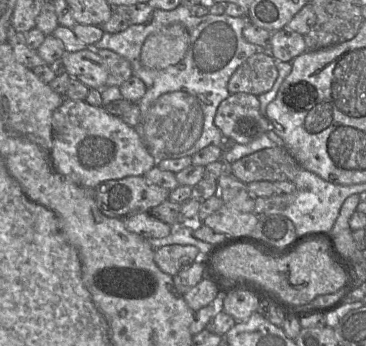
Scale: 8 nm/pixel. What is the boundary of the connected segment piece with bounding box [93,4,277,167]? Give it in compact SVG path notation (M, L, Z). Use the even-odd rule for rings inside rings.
M180 4L173 10L154 9L145 23L129 25L122 32L104 32L102 38L93 46L93 49L112 50L127 59L131 64L132 75L145 83L147 90L137 103L140 120L135 128L157 167L157 163L163 159L192 157L208 145L222 148L221 160L226 165L256 151L277 146L266 133L250 143L233 144L236 142L226 141L214 123L218 106L230 95L230 77L250 56L262 51L244 38L242 32L248 24L251 23L245 16L207 14L197 17L191 14L191 8ZM176 23L183 25L189 34L189 46L184 58L166 69L144 67L140 62L140 53L147 37Z

